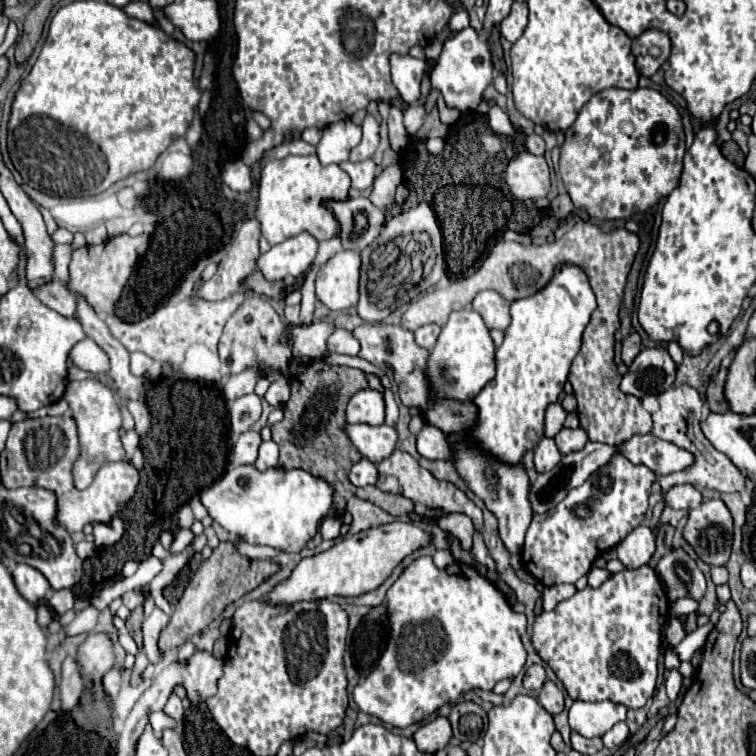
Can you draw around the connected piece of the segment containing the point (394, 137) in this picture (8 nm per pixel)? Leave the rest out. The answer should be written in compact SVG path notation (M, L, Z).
M395 105L389 107L389 141L391 141L391 149L397 153L401 153L409 143L409 135L403 127L403 113Z

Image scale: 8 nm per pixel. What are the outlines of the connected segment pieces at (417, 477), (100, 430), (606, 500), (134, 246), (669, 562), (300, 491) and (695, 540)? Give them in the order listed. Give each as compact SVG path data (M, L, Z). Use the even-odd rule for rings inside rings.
M395 449L387 459L383 459L381 463L377 463L377 471L379 471L379 479L377 479L377 487L381 491L393 493L393 495L403 495L409 497L415 503L415 513L425 517L425 519L439 519L443 515L449 513L465 513L473 519L475 529L483 527L483 515L481 509L461 491L457 489L453 483L449 481L439 481L435 479L427 469L423 469L409 453Z
M95 377L67 383L65 401L69 403L69 407L73 411L73 419L77 421L79 443L81 443L81 457L75 461L73 477L75 477L77 489L85 489L93 481L93 475L99 469L99 465L103 465L107 461L121 461L125 457L125 451L123 451L123 445L119 439L121 411L119 411L119 403L117 403L117 397L111 391L111 387L103 385Z
M613 457L581 487L569 495L547 515L535 515L521 549L525 569L543 585L575 583L589 573L593 561L607 549L621 543L627 533L641 525L647 511L647 497L657 475L645 465L633 465L627 457Z
M119 235L105 241L103 245L89 245L89 247L75 249L71 265L69 265L69 271L73 277L73 281L69 283L69 289L73 293L85 295L97 313L113 313L115 303L119 301L119 295L127 279L133 273L139 253L143 255L147 251L147 245L149 245L149 235L139 235L139 237Z
M669 551L655 569L667 589L669 599L691 597L701 601L705 595L705 577L685 551Z
M239 465L239 467L229 469L217 483L213 483L209 489L205 489L205 491L201 493L201 501L203 501L203 505L209 509L211 519L213 519L215 523L219 523L227 533L231 533L231 539L245 539L247 543L253 543L253 545L269 545L269 547L279 549L281 553L299 553L299 551L303 551L305 545L315 537L321 519L323 519L323 517L327 515L327 511L331 509L331 505L333 505L333 489L331 489L331 485L329 485L327 481L323 481L321 477L315 477L315 475L311 475L311 473L303 471L303 469L289 469L289 471L285 471L285 469L281 469L281 467L273 467L273 469L267 469L267 471L259 471L255 465Z
M707 499L689 511L683 537L707 565L725 565L731 555L733 519L721 499Z

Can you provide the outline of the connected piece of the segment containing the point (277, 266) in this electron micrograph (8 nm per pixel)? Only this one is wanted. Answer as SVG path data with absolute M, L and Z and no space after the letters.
M299 233L279 245L273 245L257 261L259 271L269 281L281 281L287 277L303 275L317 255L317 239L309 233Z

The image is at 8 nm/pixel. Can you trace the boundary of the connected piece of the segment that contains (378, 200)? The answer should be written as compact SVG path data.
M389 165L385 167L377 177L375 177L375 185L373 191L369 195L369 201L379 207L379 209L387 209L389 205L395 203L395 189L401 183L401 167L399 165Z

